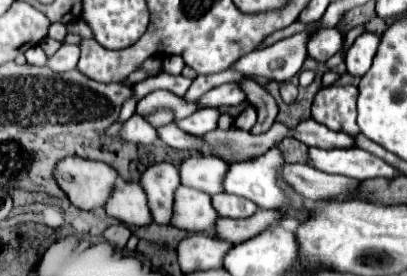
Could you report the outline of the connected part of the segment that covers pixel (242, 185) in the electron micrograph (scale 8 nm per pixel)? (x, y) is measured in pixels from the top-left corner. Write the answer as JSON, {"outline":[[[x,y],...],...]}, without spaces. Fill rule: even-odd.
{"outline":[[[274,146],[266,154],[250,162],[234,162],[224,176],[224,192],[244,196],[260,208],[278,208],[288,202],[288,196],[280,188],[278,168],[282,166],[282,154]]]}

